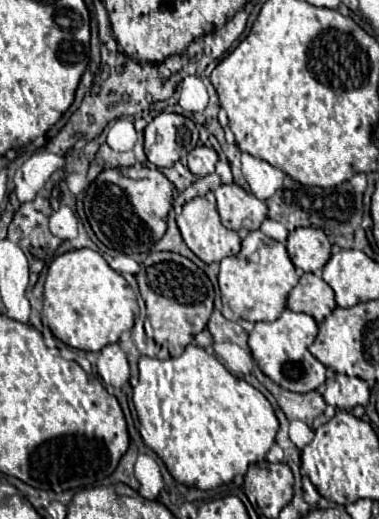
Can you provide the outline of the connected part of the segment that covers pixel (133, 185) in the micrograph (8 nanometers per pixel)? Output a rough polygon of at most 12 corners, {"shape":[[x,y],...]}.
{"shape":[[144,164],[106,168],[84,194],[104,246],[148,252],[174,184]]}

